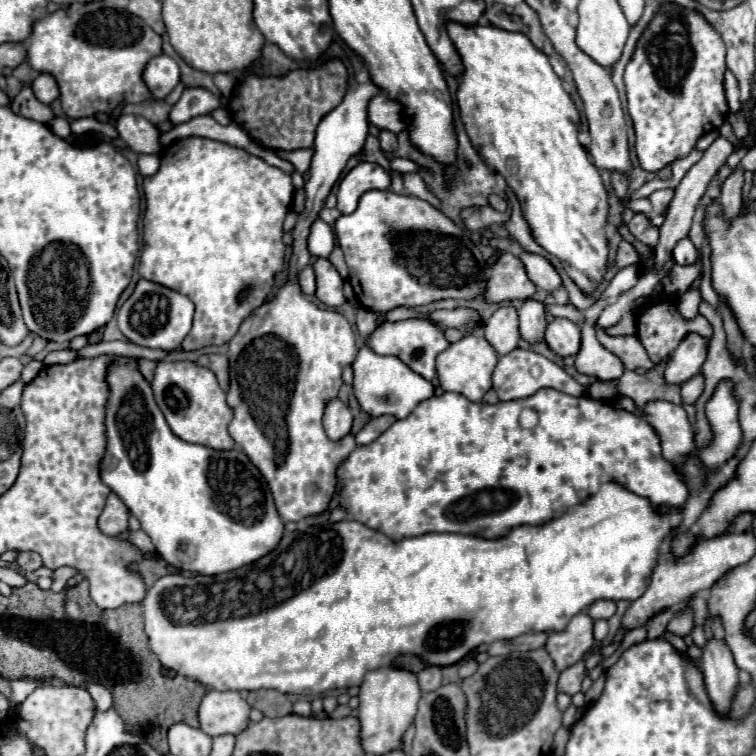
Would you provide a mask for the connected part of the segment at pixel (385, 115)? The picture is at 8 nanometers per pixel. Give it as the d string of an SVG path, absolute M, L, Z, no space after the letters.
M382 92L372 96L372 100L368 102L368 122L380 130L390 130L394 134L406 128L406 122L402 120L402 106Z

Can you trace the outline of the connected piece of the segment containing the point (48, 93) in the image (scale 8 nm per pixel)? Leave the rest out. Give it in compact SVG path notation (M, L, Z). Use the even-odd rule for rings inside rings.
M40 74L40 76L32 82L32 90L34 90L36 98L38 98L40 102L44 102L44 104L50 104L50 102L56 100L58 94L60 94L58 84L56 84L54 76L50 76L50 74Z

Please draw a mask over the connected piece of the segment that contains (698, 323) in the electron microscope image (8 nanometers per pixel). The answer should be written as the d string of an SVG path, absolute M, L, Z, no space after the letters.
M672 296L654 300L650 306L646 306L638 314L638 340L646 348L652 362L660 362L662 358L670 356L676 350L676 346L682 342L682 338L690 332L696 332L704 338L710 338L712 336L712 326L708 324L708 320L704 320L704 316L696 316L694 320L684 320L678 312L678 302L672 300Z

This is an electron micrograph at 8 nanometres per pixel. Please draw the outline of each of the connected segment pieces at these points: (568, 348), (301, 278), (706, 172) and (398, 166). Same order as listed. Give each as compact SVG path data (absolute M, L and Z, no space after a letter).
M554 318L546 326L546 344L558 356L572 356L580 350L580 328L568 318Z
M308 264L304 270L300 270L300 274L298 274L298 284L300 284L300 290L302 290L304 294L314 294L314 292L316 292L314 270L312 270L310 264Z
M718 136L718 138L710 144L710 148L704 152L702 160L700 160L698 164L694 164L694 166L688 170L688 174L682 178L682 182L676 186L674 198L672 198L672 202L670 202L670 206L668 206L666 216L664 216L664 224L660 226L660 240L658 240L656 250L654 250L654 266L652 266L652 268L660 270L660 268L672 258L672 248L676 246L676 242L688 236L694 210L696 210L700 198L704 196L704 192L706 192L706 188L708 188L708 182L710 182L712 176L720 170L720 166L726 164L726 158L728 158L732 152L734 152L732 142L726 140L724 136Z
M394 158L390 161L390 167L396 172L416 172L418 170L418 166L414 162L404 160L404 158Z

